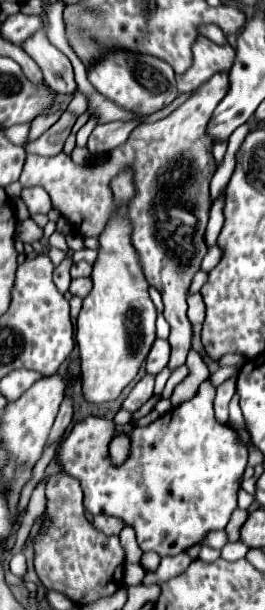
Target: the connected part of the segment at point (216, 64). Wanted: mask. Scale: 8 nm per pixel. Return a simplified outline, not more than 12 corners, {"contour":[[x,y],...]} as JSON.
{"contour":[[199,36],[194,63],[178,77],[180,91],[228,73],[236,49]]}

